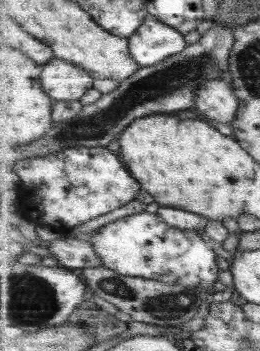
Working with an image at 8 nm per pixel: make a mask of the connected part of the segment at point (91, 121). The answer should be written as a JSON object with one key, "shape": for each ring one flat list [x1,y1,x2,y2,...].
{"shape":[[213,22,211,30,202,34,197,43,192,43,177,56,167,58,154,66,140,67,130,78,123,80,115,92,104,95,98,102,84,106,77,117,68,121,55,122,42,138,30,144,20,144,16,150,29,158,48,156,78,146,108,146,117,136,121,136,134,120,154,114,194,109,197,88,212,79,220,79,220,74,229,71,229,58,235,45,234,30,244,25,228,27,224,23]]}

